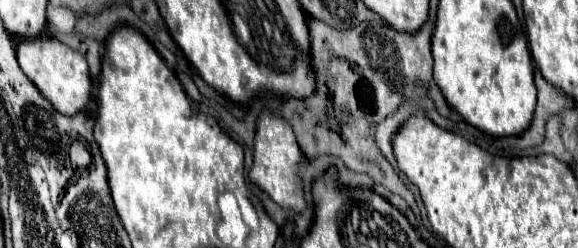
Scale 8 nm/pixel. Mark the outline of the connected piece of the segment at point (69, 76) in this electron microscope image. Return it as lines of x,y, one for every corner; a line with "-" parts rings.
51,37
25,39
17,45
17,59
23,73
37,85
37,89
55,105
63,115
75,115
89,103
91,97
91,77
85,63
85,57
61,41

